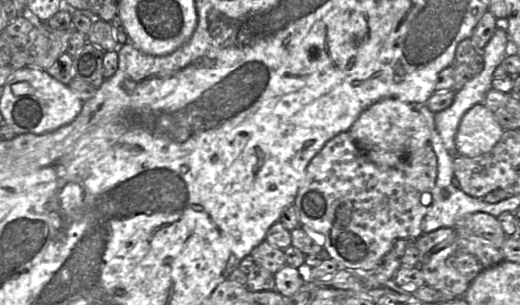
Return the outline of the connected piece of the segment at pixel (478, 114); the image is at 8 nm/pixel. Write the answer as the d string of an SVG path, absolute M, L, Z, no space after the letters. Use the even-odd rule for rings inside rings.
M484 103L470 108L462 117L456 136L457 155L475 157L489 152L501 139L504 130Z

